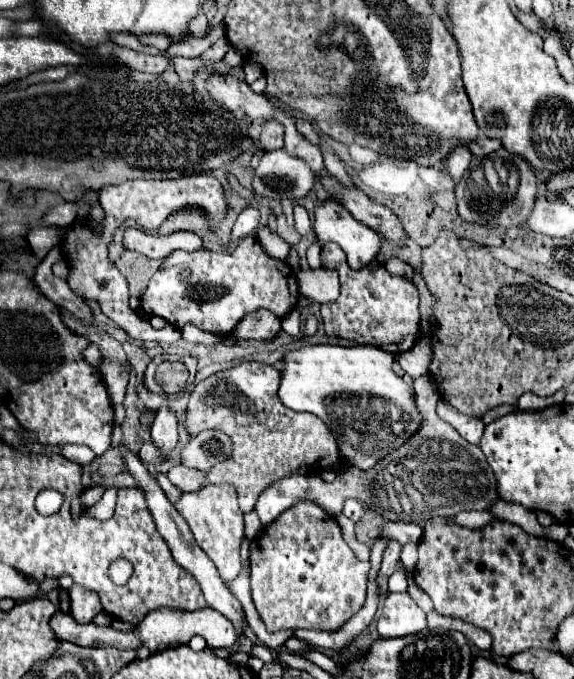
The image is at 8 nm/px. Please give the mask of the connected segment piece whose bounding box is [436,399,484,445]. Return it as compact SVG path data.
M444 399L438 401L438 407L436 407L436 413L446 421L450 423L452 427L458 429L458 433L470 441L470 443L480 443L482 439L482 431L484 431L484 423L476 417L468 417L468 415L462 415L460 411L454 411L454 407L450 407L450 403L446 403Z

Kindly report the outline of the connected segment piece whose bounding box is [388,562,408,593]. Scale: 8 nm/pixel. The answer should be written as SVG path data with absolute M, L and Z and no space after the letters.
M402 562L399 563L400 568L390 576L388 581L388 589L390 591L398 591L398 593L404 593L406 591L406 576Z

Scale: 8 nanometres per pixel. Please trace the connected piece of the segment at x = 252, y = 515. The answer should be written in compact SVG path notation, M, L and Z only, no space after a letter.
M256 511L246 513L244 519L246 519L246 537L248 537L248 539L252 539L252 535L254 535L256 531L262 531L262 523L260 523Z

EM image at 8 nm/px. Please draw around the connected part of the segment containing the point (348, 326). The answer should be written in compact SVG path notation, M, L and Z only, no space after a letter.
M326 243L322 249L322 265L336 269L340 275L340 297L330 303L322 303L322 321L326 335L350 339L358 345L374 345L388 353L404 353L416 341L420 327L418 313L418 289L404 277L392 277L376 261L364 269L350 269L346 253L336 243Z

